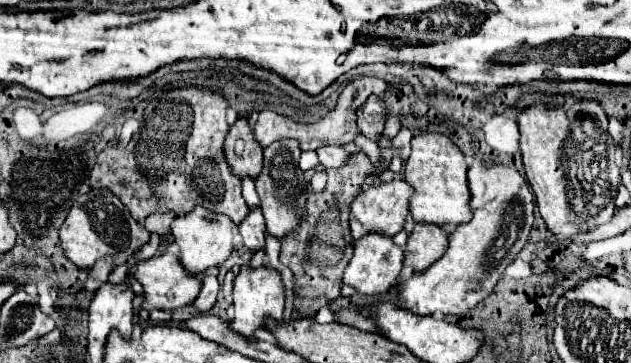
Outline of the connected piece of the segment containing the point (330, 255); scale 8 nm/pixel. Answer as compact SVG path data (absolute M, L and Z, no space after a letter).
M359 153L355 155L345 167L339 169L325 169L319 171L327 173L327 185L323 191L313 193L309 189L307 197L307 215L301 219L301 229L285 237L281 243L281 263L285 263L295 277L295 297L293 299L293 319L297 317L315 317L315 313L335 301L339 297L343 285L343 271L353 255L353 239L349 235L349 205L359 195L361 185L369 173L377 171L371 165L369 157Z

